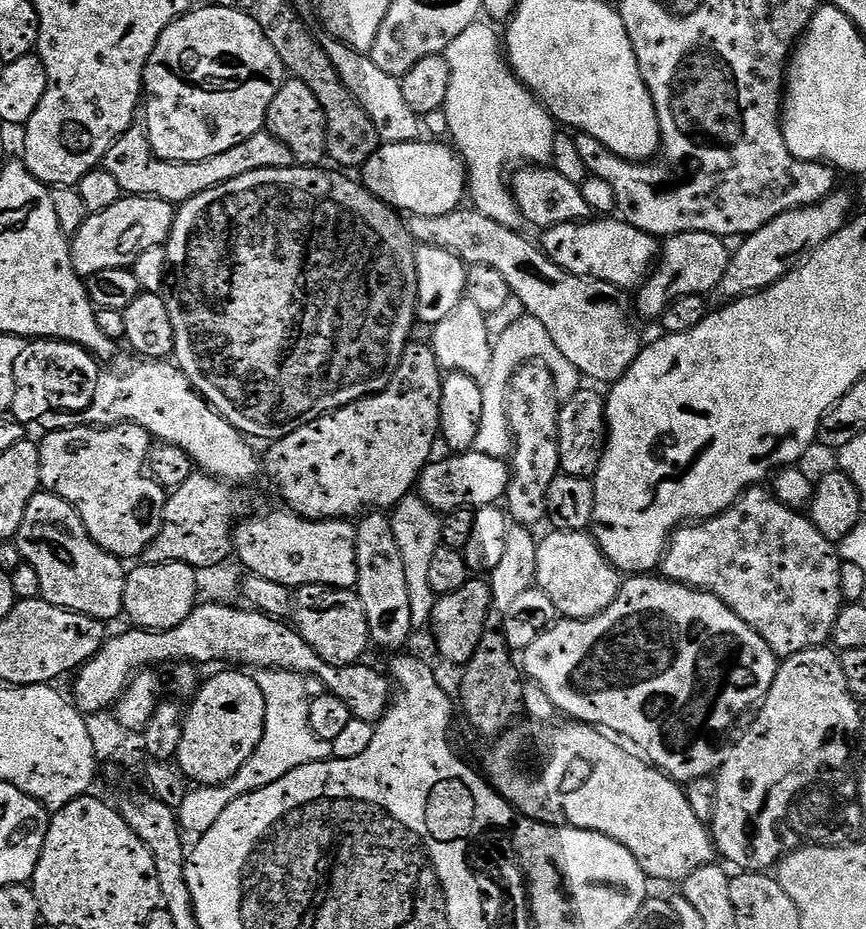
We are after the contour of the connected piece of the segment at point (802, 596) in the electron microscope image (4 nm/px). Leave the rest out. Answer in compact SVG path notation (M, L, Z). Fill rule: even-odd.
M757 486L748 489L720 515L677 528L668 541L659 571L666 580L699 588L701 592L713 592L768 643L778 658L787 658L831 641L838 614L846 603L842 594L841 563L837 545L828 540L803 511L789 508L767 487Z

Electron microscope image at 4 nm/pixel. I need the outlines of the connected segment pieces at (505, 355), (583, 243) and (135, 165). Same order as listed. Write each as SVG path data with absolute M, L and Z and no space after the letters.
M525 314L518 322L514 322L509 329L504 330L501 336L495 337L492 349L491 369L485 369L485 372L477 377L479 388L482 390L483 408L482 422L479 423L475 451L488 454L490 457L502 457L504 459L511 457L515 444L512 436L512 426L509 424L507 414L509 382L512 380L513 374L516 373L517 369L524 363L528 363L529 360L542 360L550 365L552 371L556 374L556 390L561 393L563 397L567 398L571 396L573 392L580 390L582 386L582 374L561 354L561 351L557 348L557 344L550 338L549 331L546 330L542 322L539 322L539 320L533 316Z
M612 218L575 220L543 229L542 251L559 268L565 268L576 276L590 276L593 280L610 282L625 290L635 289L657 263L661 245L657 237L635 228L623 218L608 219Z
M136 122L116 139L114 146L110 146L103 158L102 167L118 181L121 193L156 196L167 204L179 206L190 198L198 198L198 194L206 194L206 190L214 190L234 178L242 178L242 174L271 168L294 168L297 167L297 162L290 146L267 130L246 138L246 142L226 150L226 154L214 154L214 158L206 158L202 162L170 162L152 152L147 127Z

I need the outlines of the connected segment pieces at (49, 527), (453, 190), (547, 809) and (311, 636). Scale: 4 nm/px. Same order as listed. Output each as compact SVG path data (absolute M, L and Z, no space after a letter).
M41 490L34 498L30 498L30 506L26 506L26 518L22 518L22 530L18 530L18 534L15 538L15 543L18 550L21 551L23 556L23 563L34 566L34 571L38 574L38 582L40 583L40 596L46 602L50 602L54 606L59 608L65 608L71 612L77 612L78 614L86 614L92 616L96 620L103 620L105 622L111 622L117 615L118 617L124 610L124 582L126 579L126 568L123 568L121 557L111 556L106 550L102 550L97 544L90 539L86 526L82 522L82 518L78 513L70 506L70 502L66 502L62 498L58 498L52 492L46 492Z
M432 138L411 140L405 144L381 143L378 151L362 165L364 187L369 192L373 192L383 204L387 204L389 208L399 210L401 213L413 212L416 216L424 216L423 218L435 218L450 214L465 203L464 187L469 187L470 176L466 171L466 164L461 153L455 147L447 148L446 145L440 143L444 142L437 142Z
M524 718L505 728L499 736L489 743L492 745L489 746L488 753L484 756L483 775L495 792L507 804L511 804L521 817L537 820L539 824L554 824L557 828L581 828L582 830L590 830L598 834L606 834L610 838L614 838L622 846L626 846L626 850L630 850L630 854L634 854L638 858L638 866L642 866L642 870L653 881L676 880L676 882L683 882L690 874L694 874L694 870L711 864L717 859L718 853L712 842L709 825L705 821L700 820L698 814L694 814L694 810L690 810L687 791L677 784L672 777L664 775L659 768L649 764L647 759L641 758L635 751L632 751L633 753L627 752L623 748L623 746L625 747L623 743L617 742L607 731L597 728L594 724L582 724L579 720L570 719L565 719L563 721L564 724L560 723Z
M303 584L294 592L294 627L300 637L330 666L359 664L370 649L366 610L362 598L351 588Z

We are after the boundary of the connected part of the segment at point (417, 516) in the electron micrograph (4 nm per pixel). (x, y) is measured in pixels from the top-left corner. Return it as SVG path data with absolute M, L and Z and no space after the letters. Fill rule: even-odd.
M409 494L401 504L390 512L394 526L394 538L398 538L398 550L402 550L402 562L406 565L406 590L410 590L410 610L413 625L427 625L432 619L432 611L438 599L430 586L430 561L441 548L441 513L436 512L418 494Z

